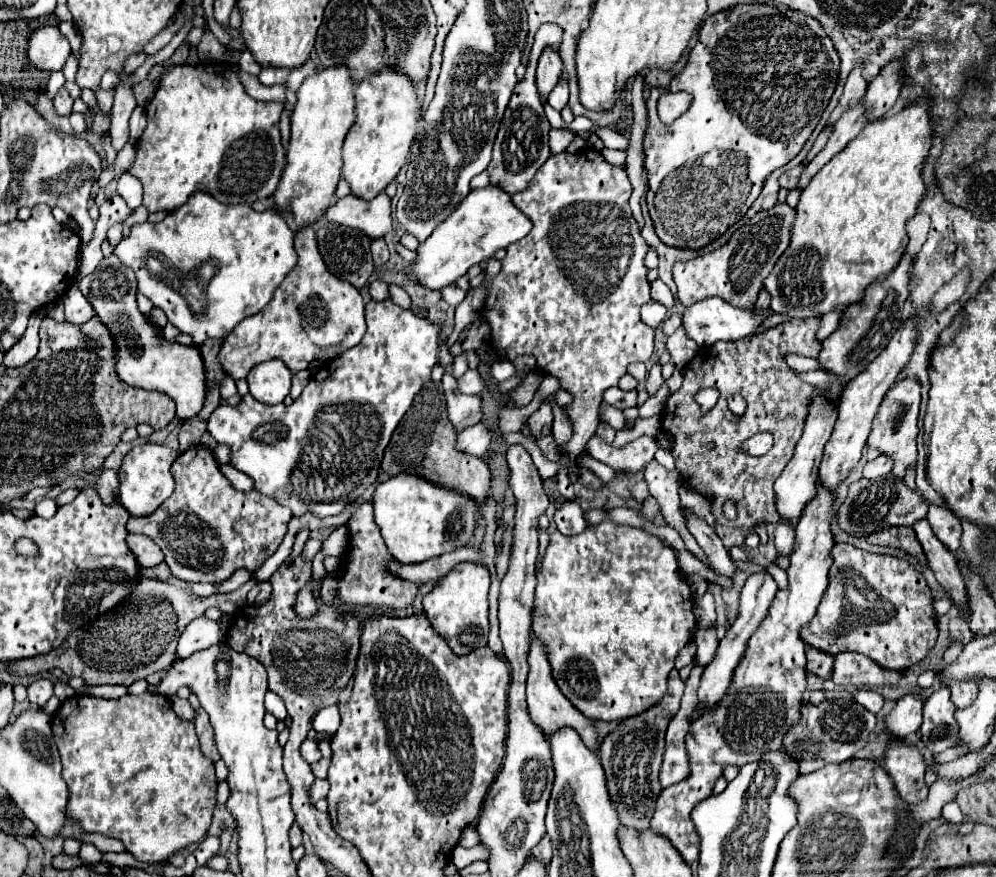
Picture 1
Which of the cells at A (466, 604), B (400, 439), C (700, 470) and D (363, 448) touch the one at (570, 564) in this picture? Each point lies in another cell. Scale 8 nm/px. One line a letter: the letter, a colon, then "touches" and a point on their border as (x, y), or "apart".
A: apart
B: apart
C: apart
D: apart

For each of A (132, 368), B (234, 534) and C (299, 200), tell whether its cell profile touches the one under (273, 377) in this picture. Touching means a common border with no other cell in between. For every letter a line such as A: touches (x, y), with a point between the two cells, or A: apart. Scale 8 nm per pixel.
A: apart
B: apart
C: apart

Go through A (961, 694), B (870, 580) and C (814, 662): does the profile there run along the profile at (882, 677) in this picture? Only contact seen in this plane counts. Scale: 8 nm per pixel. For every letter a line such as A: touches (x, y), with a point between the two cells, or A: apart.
A: apart
B: touches (870, 659)
C: touches (832, 667)

